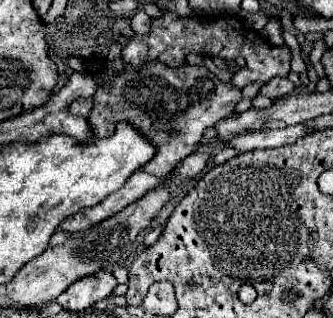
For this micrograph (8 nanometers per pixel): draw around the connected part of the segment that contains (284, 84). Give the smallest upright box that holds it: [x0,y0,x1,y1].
[258,76,294,100]

